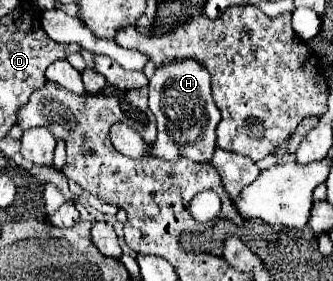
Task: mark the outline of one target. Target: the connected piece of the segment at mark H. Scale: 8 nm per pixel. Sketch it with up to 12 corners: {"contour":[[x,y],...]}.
{"contour":[[195,58],[163,62],[149,80],[157,140],[125,123],[113,146],[209,162],[221,120],[211,74]]}

